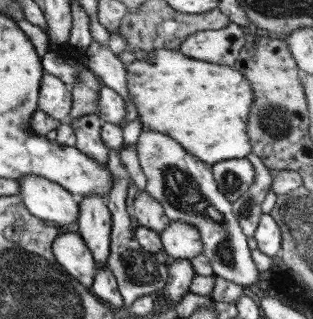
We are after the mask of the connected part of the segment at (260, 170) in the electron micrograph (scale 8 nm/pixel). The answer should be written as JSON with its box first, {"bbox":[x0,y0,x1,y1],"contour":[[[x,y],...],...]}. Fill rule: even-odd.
{"bbox":[231,152,273,237],"contour":[[[252,152],[245,158],[253,165],[255,173],[253,182],[236,201],[231,203],[231,212],[241,227],[242,233],[246,237],[253,237],[261,214],[261,203],[267,194],[267,189],[270,188],[273,174],[257,155],[252,155]]]}

